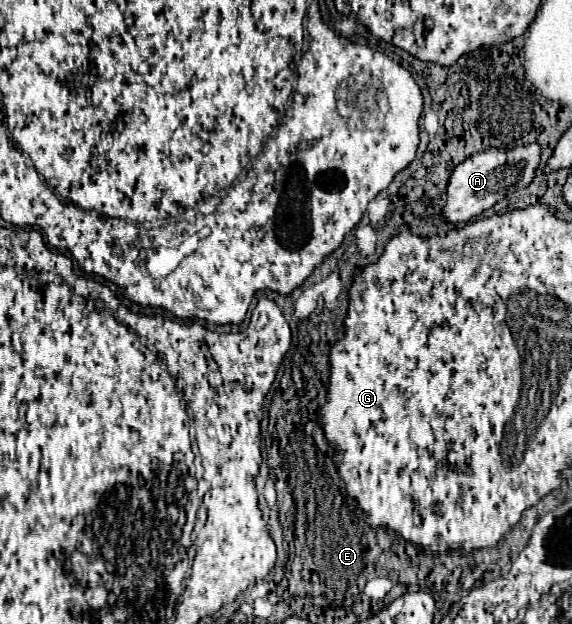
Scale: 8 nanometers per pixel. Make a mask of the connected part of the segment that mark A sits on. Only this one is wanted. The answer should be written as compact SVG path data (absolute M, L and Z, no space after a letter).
M521 145L509 151L487 149L467 157L461 165L457 165L447 181L443 193L443 207L441 217L447 223L467 223L473 217L481 215L485 209L493 207L499 199L507 197L509 193L523 189L531 183L535 169L539 165L539 145Z

